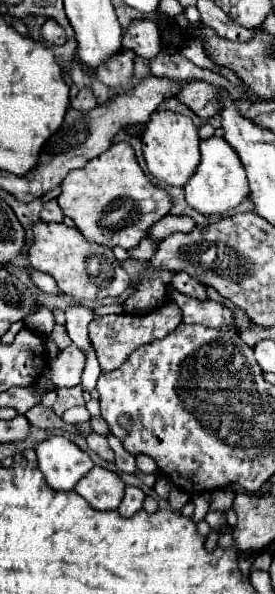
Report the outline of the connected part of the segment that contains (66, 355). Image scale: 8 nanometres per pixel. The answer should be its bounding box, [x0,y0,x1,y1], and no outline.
[42,344,84,390]

